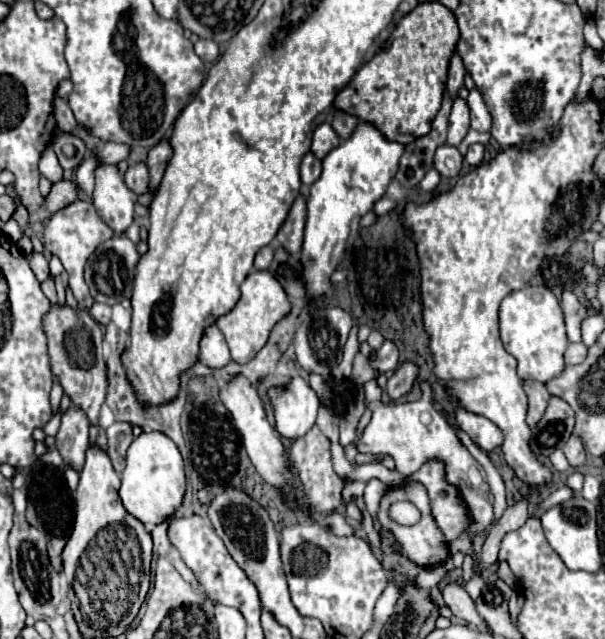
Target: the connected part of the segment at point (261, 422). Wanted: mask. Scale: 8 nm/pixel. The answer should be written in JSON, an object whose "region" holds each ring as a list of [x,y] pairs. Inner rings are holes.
{"region":[[[236,374],[232,376],[232,380],[228,380],[222,388],[220,388],[220,400],[222,404],[228,408],[228,412],[232,414],[234,418],[234,424],[236,428],[240,430],[242,434],[242,440],[244,440],[244,448],[252,460],[252,464],[256,466],[258,474],[272,486],[280,488],[284,494],[288,494],[292,488],[286,480],[286,472],[288,472],[288,464],[286,464],[286,456],[284,456],[284,446],[282,446],[282,440],[278,440],[278,436],[274,434],[272,426],[268,424],[268,418],[266,418],[266,412],[264,412],[264,406],[262,406],[262,400],[258,398],[258,392],[256,392],[256,386],[242,374]]]}

